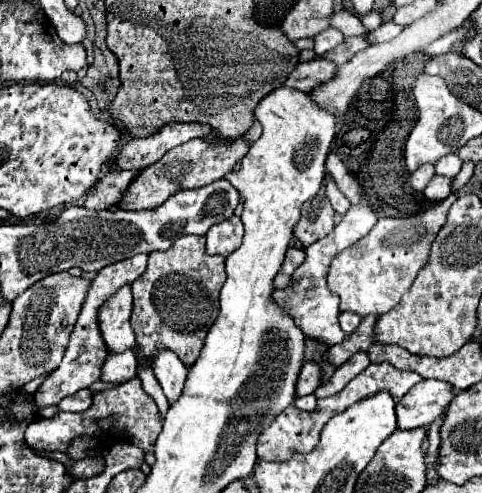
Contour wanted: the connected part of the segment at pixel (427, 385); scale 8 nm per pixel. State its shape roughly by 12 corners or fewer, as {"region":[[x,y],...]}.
{"region":[[438,379],[416,383],[398,403],[398,427],[432,425],[456,391]]}

